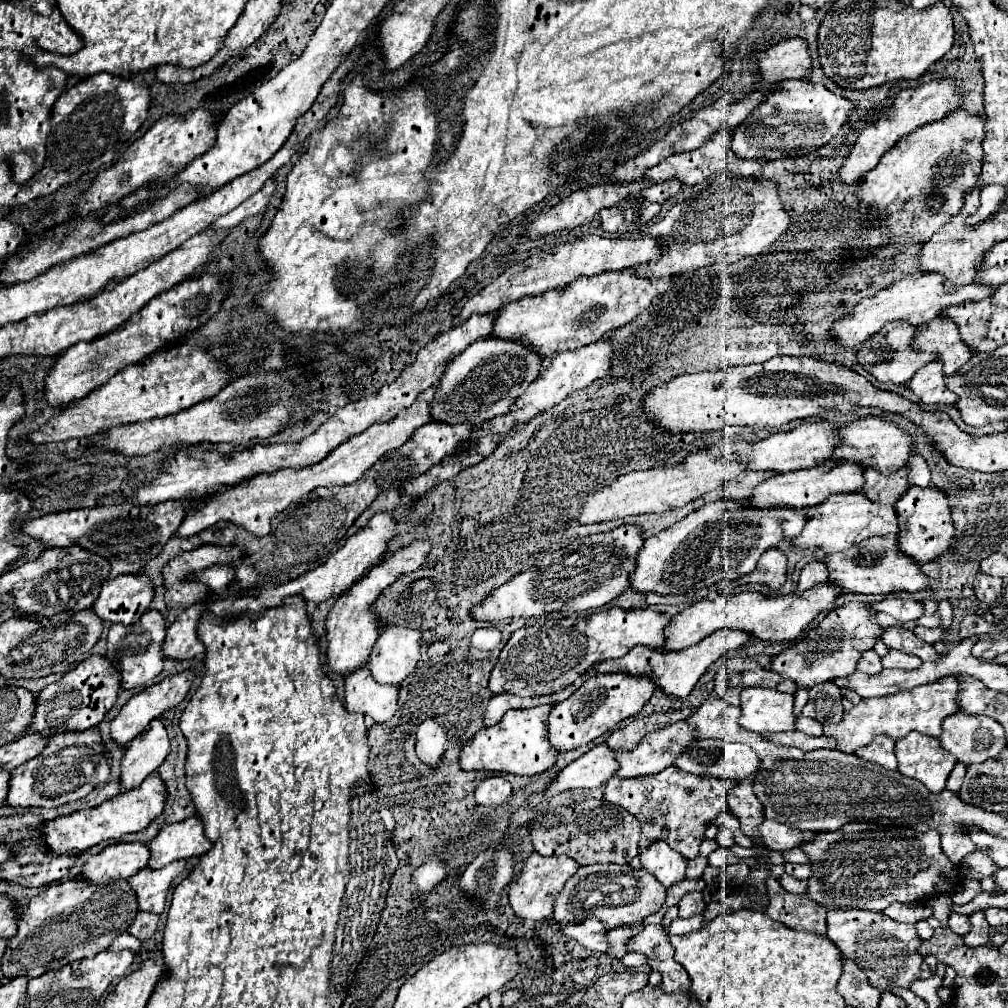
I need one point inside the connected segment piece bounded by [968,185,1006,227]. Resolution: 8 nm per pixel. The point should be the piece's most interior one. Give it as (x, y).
(991, 197)

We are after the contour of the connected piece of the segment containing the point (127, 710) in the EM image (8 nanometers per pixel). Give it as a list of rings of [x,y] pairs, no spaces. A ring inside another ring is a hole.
[[[186,669],[186,671],[182,671],[182,673],[176,673],[176,675],[172,675],[172,677],[162,679],[160,683],[154,683],[154,685],[146,687],[144,691],[136,693],[134,697],[130,697],[128,703],[120,709],[120,713],[116,715],[116,719],[114,719],[112,725],[110,725],[110,729],[112,729],[112,733],[110,733],[112,739],[118,741],[120,745],[130,743],[136,735],[140,735],[140,733],[144,731],[144,727],[146,727],[152,719],[156,719],[156,717],[160,717],[164,711],[176,707],[176,705],[188,695],[194,677],[196,677],[194,671],[192,671],[192,669]]]

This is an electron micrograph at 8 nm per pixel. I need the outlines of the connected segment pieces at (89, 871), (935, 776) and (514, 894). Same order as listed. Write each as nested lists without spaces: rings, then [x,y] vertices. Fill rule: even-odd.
[[[140,841],[112,843],[86,861],[82,877],[94,883],[104,883],[108,879],[118,879],[118,877],[128,879],[136,871],[144,869],[148,865],[148,859],[150,859],[150,849]]]
[[[916,731],[896,741],[896,757],[898,771],[904,777],[924,783],[932,793],[940,793],[946,787],[946,779],[956,765],[954,755],[942,749],[936,737],[926,737]]]
[[[532,853],[524,865],[522,871],[518,875],[518,879],[512,881],[510,889],[508,889],[508,897],[510,897],[510,907],[514,909],[514,913],[518,917],[524,919],[532,919],[532,921],[542,921],[548,919],[552,915],[554,909],[554,899],[560,893],[560,889],[564,887],[564,883],[578,871],[578,863],[574,863],[574,859],[570,859],[568,855],[554,855],[554,857],[542,857],[538,853]]]

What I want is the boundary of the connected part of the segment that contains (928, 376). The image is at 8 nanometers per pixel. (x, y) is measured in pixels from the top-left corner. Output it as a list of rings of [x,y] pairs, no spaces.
[[[932,361],[924,365],[910,381],[910,389],[916,393],[916,397],[924,403],[942,403],[942,405],[954,405],[958,397],[946,387],[944,383],[944,371],[942,361]]]

